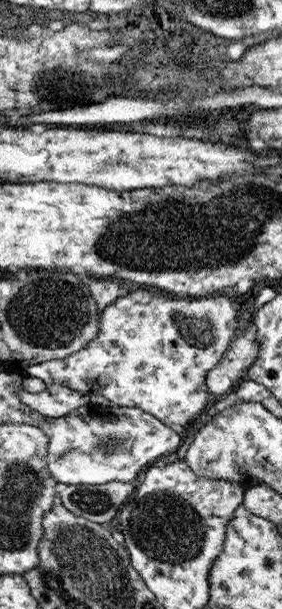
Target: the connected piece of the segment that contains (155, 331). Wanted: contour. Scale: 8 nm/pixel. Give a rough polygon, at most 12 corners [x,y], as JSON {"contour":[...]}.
{"contour":[[137,289],[25,376],[203,420],[234,346],[229,298]]}

